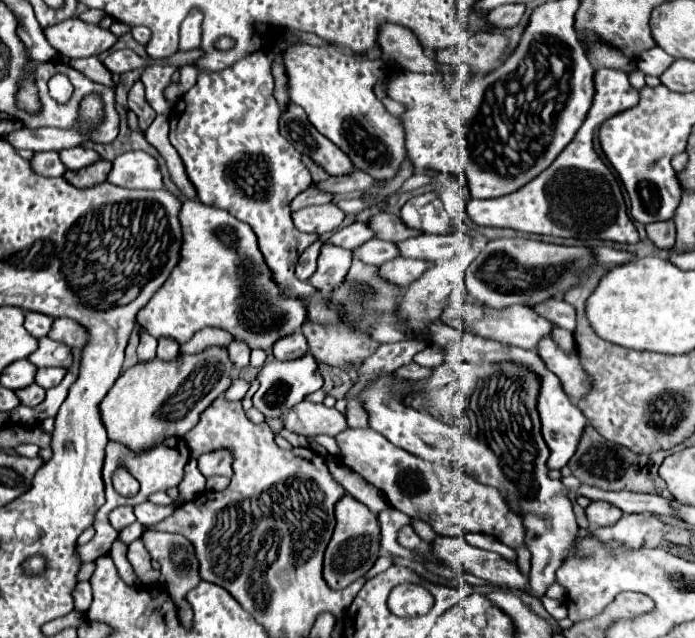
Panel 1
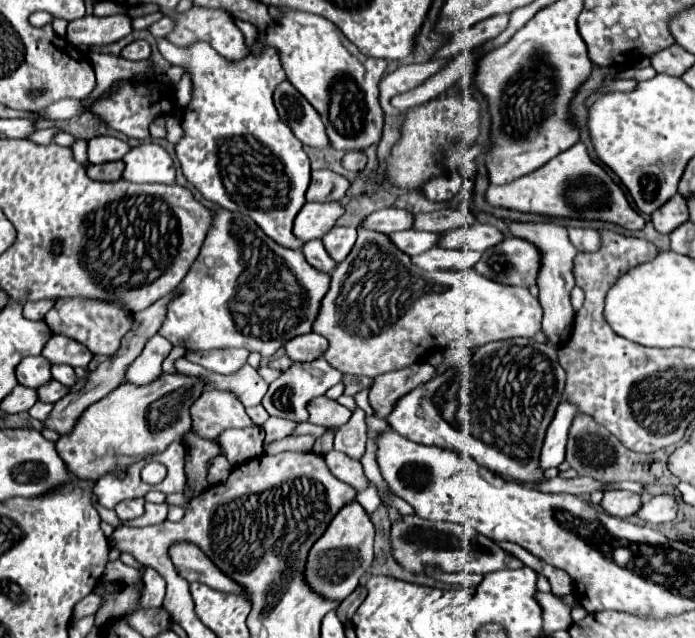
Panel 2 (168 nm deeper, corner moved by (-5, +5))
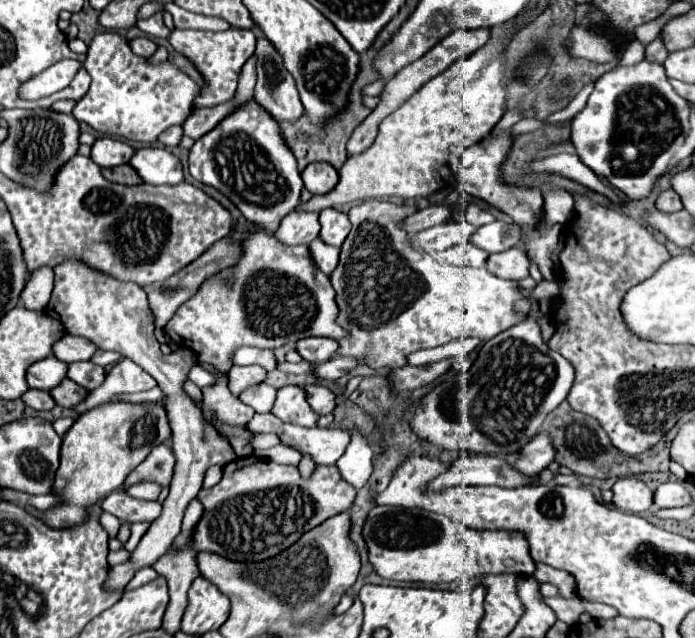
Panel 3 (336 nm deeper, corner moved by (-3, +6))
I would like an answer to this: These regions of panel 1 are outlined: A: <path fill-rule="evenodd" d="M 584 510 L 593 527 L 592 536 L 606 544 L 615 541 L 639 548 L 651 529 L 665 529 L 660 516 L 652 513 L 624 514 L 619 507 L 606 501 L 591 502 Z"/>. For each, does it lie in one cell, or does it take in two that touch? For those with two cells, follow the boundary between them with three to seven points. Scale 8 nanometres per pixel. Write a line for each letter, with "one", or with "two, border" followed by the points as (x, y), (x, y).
A: two, border (624, 514), (613, 524), (593, 527)

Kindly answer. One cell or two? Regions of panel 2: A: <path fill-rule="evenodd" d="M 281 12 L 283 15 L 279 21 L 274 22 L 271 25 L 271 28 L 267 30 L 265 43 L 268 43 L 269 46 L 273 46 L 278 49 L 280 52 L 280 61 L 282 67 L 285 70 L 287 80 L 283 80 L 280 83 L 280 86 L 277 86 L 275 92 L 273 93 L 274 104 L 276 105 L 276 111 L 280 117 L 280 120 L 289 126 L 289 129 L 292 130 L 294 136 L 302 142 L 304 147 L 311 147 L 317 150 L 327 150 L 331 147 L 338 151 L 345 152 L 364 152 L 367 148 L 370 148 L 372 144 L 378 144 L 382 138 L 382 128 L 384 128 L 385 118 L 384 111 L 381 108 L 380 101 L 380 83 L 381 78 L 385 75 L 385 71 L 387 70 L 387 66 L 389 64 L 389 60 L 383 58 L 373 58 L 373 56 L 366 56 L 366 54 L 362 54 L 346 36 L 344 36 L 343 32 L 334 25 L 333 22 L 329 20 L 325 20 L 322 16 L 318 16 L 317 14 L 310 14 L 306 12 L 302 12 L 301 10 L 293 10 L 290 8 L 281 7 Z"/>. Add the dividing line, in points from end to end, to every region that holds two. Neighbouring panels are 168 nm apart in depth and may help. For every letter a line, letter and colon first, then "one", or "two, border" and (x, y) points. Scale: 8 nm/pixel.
A: two, border (286, 81), (317, 112), (331, 146)

